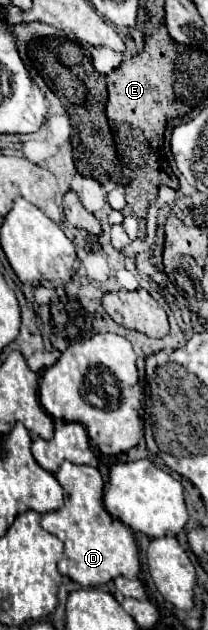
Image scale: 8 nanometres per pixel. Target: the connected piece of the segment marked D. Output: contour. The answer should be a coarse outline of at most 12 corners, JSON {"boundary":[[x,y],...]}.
{"boundary":[[65,461],[65,505],[41,527],[83,587],[139,575],[133,533],[103,507],[103,477]]}

